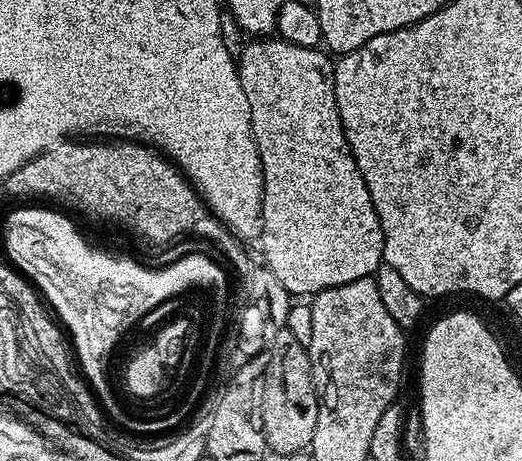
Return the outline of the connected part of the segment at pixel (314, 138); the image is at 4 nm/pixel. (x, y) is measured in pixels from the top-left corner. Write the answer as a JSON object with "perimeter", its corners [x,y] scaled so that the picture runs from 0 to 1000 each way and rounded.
{"perimeter":[[[492,80],[471,91],[464,119],[452,130],[458,176],[466,184],[466,202],[473,202],[473,228],[481,228],[481,271],[489,315],[500,343],[504,375],[504,497],[496,534],[508,551],[513,594],[525,597],[542,618],[542,627],[561,644],[598,644],[619,627],[634,627],[642,618],[665,618],[672,610],[705,605],[720,599],[724,579],[734,570],[734,497],[726,488],[726,471],[718,462],[718,445],[711,436],[711,419],[703,419],[703,401],[695,393],[695,375],[680,358],[680,341],[665,315],[665,297],[657,289],[657,271],[649,254],[649,228],[642,219],[642,176],[638,174],[640,130],[621,108],[605,102],[582,104],[580,98],[554,95],[536,80]]]}

